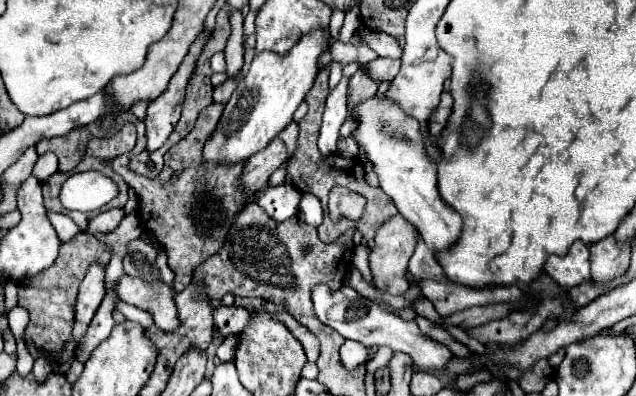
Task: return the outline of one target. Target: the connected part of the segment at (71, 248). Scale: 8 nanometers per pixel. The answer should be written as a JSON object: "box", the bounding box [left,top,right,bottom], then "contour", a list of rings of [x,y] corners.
{"box":[18,232,110,352],"contour":[[[80,232],[72,242],[60,246],[60,254],[56,262],[48,268],[36,274],[36,278],[28,278],[18,284],[18,306],[26,308],[30,312],[30,324],[26,328],[26,338],[32,338],[38,350],[46,352],[58,352],[64,348],[66,342],[72,340],[72,326],[74,326],[74,304],[78,286],[92,262],[100,262],[106,266],[110,260],[110,248],[102,242],[98,242],[94,236],[86,236]]]}

